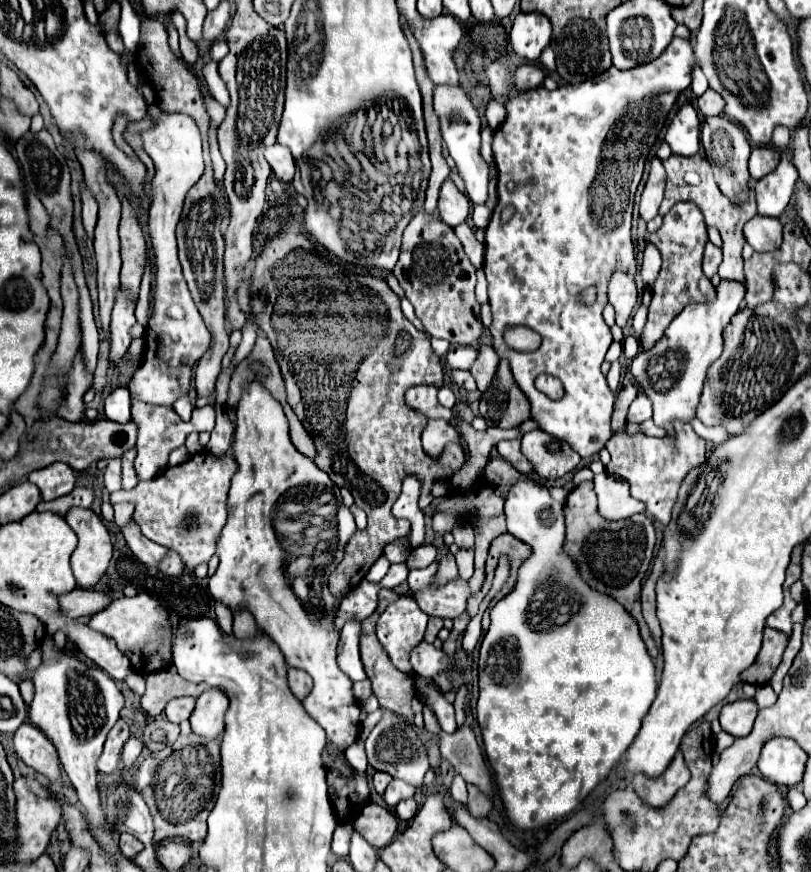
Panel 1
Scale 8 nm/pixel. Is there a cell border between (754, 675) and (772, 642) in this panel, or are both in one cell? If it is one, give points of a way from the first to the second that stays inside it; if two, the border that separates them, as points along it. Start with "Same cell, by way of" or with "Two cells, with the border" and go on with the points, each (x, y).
Same cell, by way of (766, 660)

